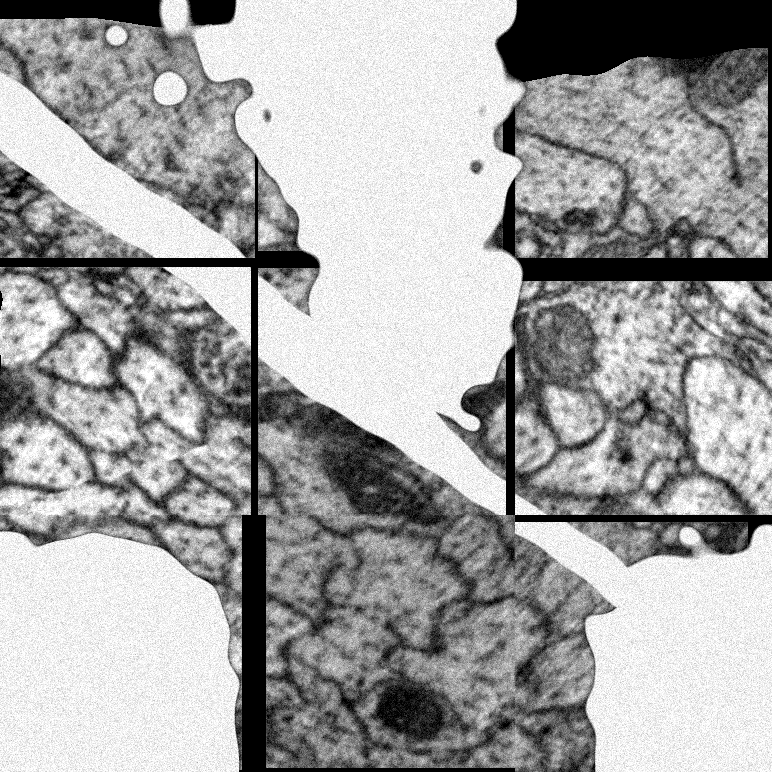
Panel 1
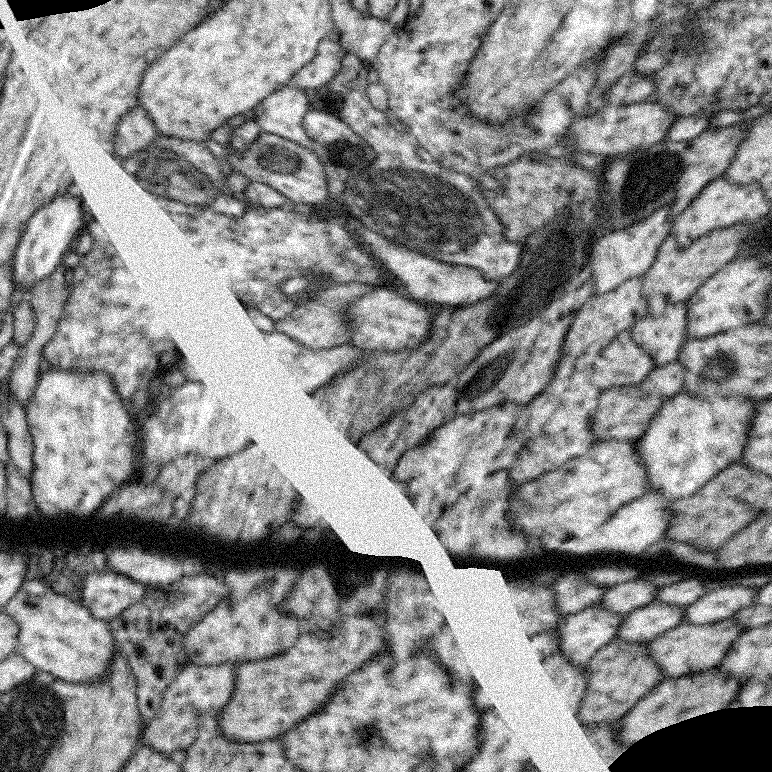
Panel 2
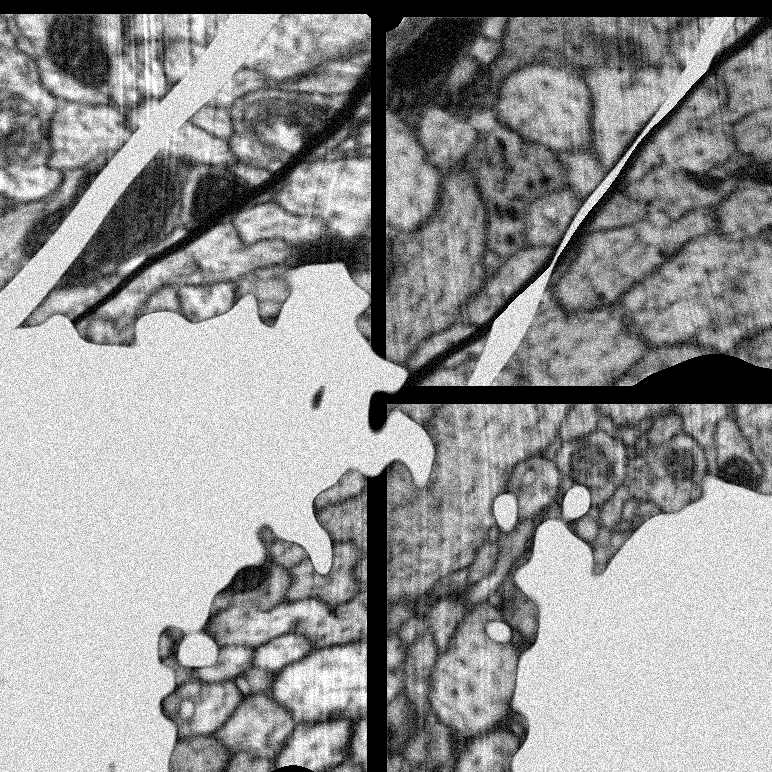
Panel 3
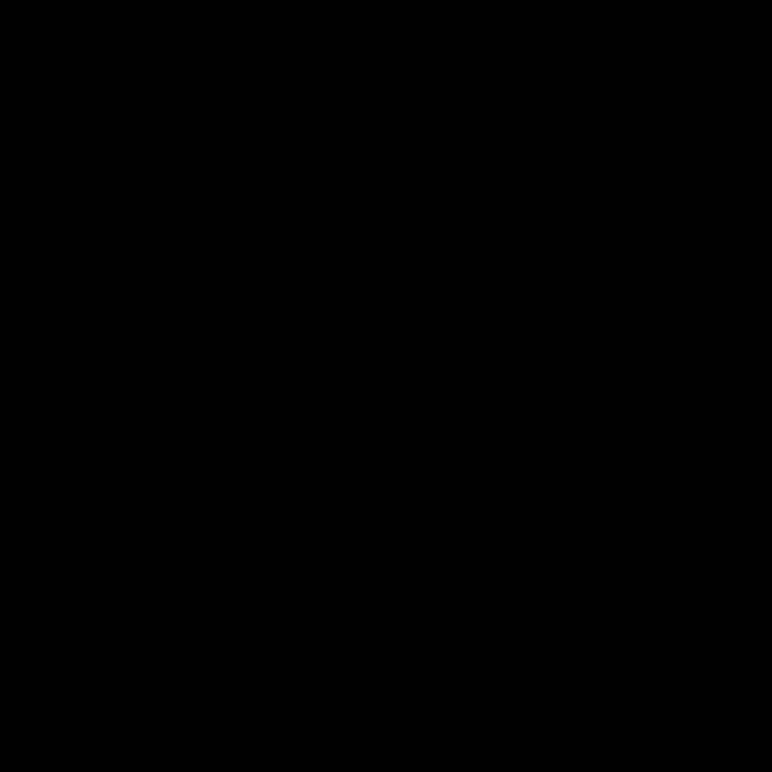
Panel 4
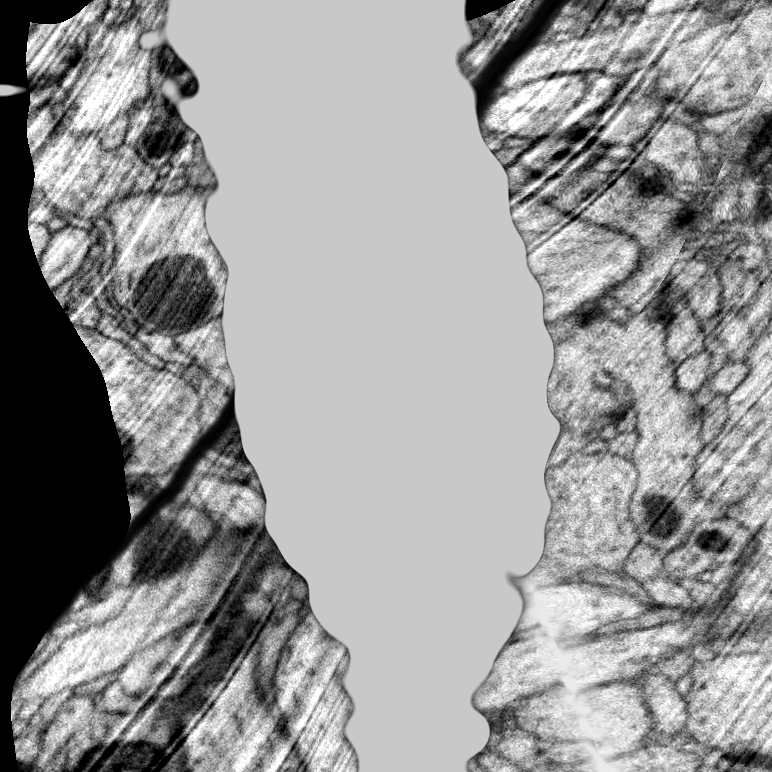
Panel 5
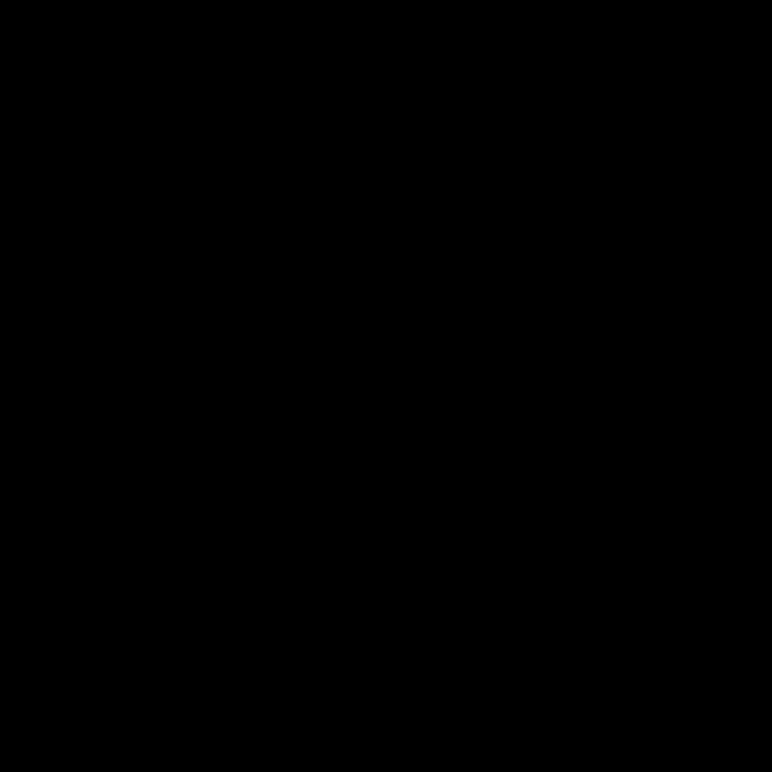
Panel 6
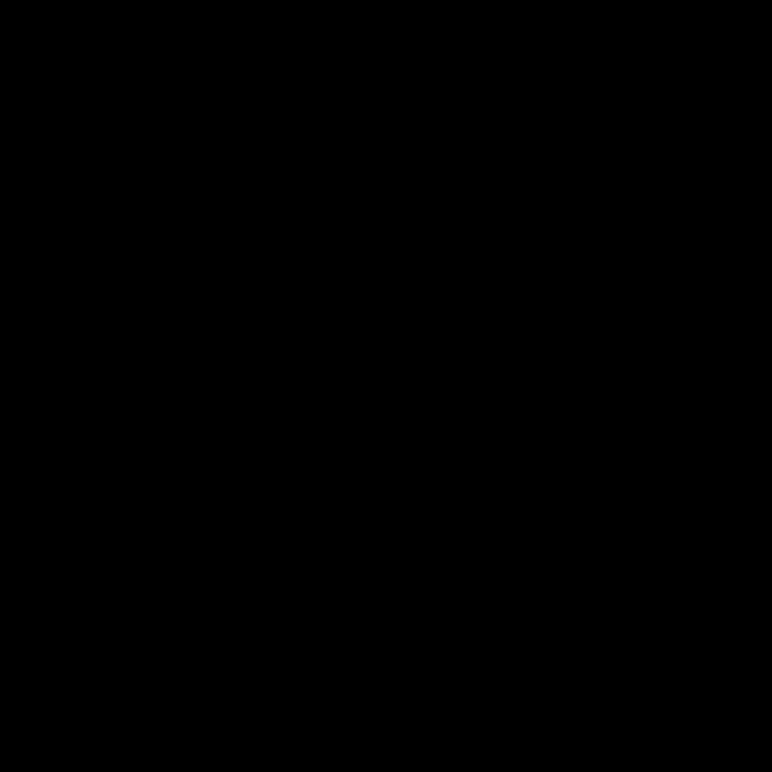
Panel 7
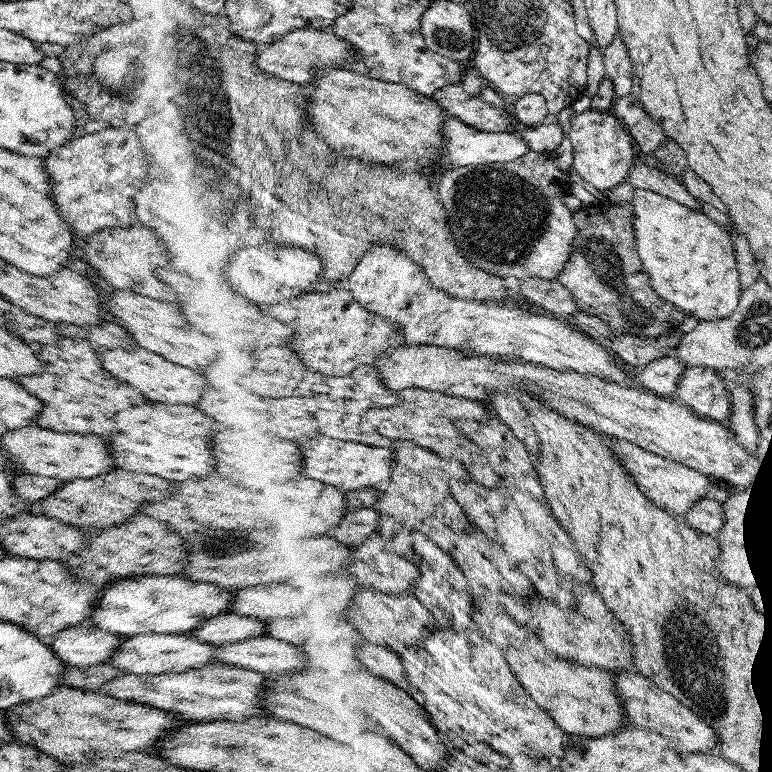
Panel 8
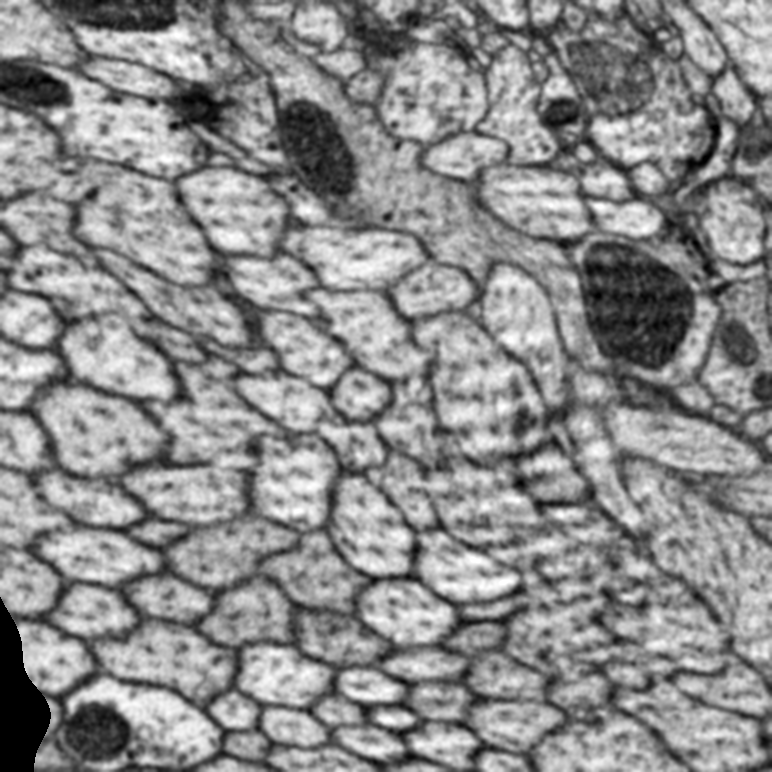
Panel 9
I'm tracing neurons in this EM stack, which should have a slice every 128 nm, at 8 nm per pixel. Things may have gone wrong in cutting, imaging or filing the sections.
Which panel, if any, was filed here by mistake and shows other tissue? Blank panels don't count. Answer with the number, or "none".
5

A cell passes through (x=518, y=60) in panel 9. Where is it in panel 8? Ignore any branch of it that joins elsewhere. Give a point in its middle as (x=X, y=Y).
(x=385, y=32)

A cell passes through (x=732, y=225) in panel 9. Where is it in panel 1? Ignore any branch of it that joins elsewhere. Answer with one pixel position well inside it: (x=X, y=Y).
(x=613, y=332)

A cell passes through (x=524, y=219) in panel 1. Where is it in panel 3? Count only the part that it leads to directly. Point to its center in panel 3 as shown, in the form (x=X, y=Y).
(x=698, y=417)

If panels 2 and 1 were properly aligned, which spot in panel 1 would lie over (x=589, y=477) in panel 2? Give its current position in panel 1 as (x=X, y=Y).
(x=275, y=624)

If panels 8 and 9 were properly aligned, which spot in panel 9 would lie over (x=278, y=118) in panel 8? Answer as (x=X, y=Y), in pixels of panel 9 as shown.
(x=415, y=198)

